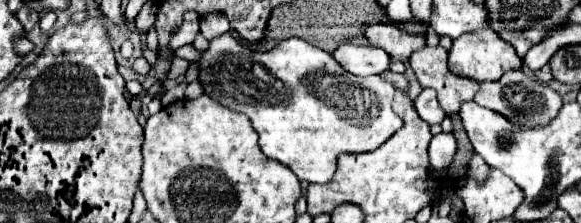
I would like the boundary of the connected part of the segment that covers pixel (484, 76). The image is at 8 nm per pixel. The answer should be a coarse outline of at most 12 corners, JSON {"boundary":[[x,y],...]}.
{"boundary":[[491,28],[463,34],[449,70],[475,82],[519,70],[515,48]]}

